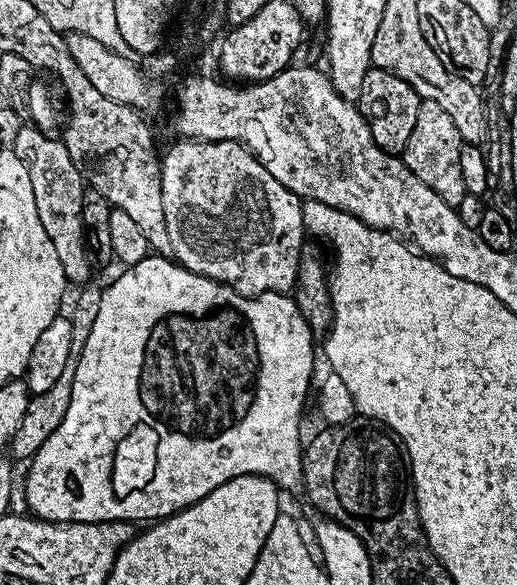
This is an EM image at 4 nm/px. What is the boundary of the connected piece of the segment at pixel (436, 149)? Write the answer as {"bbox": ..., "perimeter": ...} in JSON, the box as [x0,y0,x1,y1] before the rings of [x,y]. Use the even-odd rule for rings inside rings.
{"bbox":[400,99,467,209],"perimeter":[[[423,99],[420,113],[416,113],[416,126],[412,128],[412,137],[408,137],[408,145],[400,153],[408,169],[412,169],[412,173],[416,173],[416,177],[420,177],[420,181],[424,181],[428,189],[440,193],[440,197],[444,197],[444,201],[448,201],[448,205],[455,209],[467,194],[460,171],[462,145],[460,129],[456,129],[456,124],[452,117],[448,117],[448,112],[436,105],[436,101]]]}

